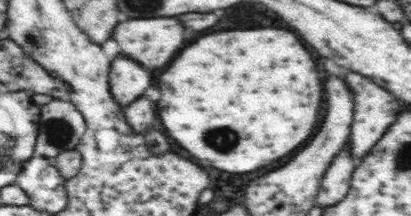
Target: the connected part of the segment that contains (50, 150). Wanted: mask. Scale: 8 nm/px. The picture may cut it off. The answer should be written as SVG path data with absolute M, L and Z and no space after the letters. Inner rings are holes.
M52 99L49 104L40 106L40 110L36 155L57 158L63 152L75 150L86 130L79 110L63 99Z

